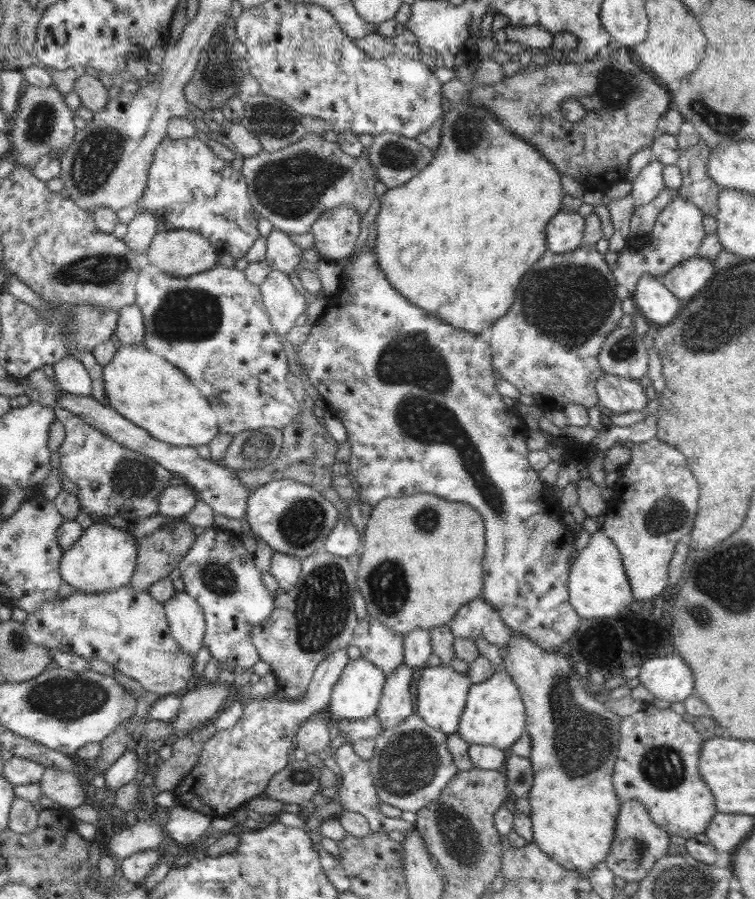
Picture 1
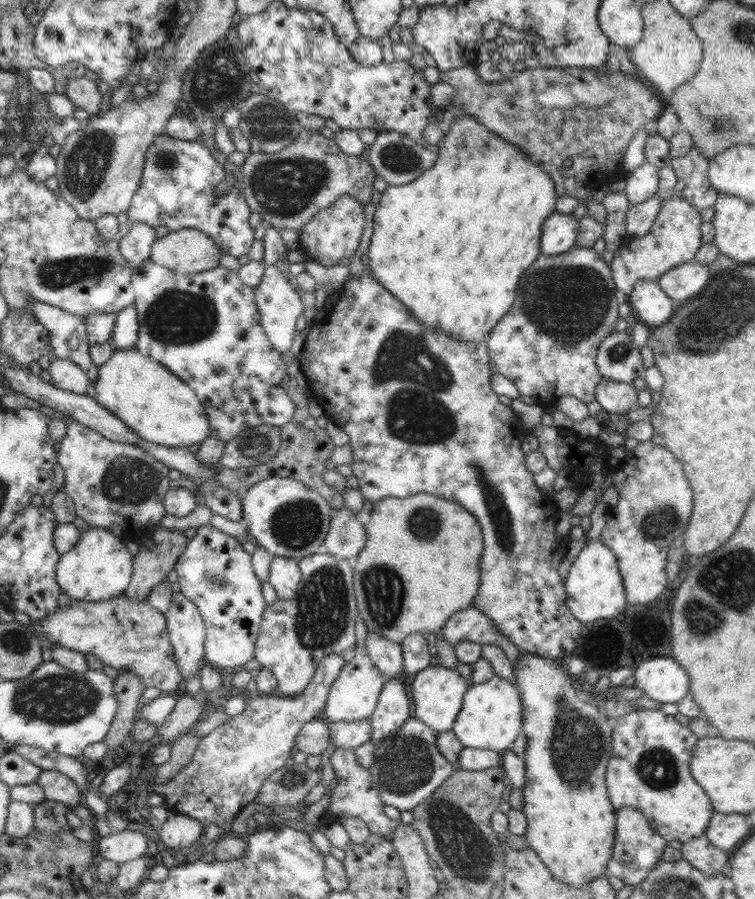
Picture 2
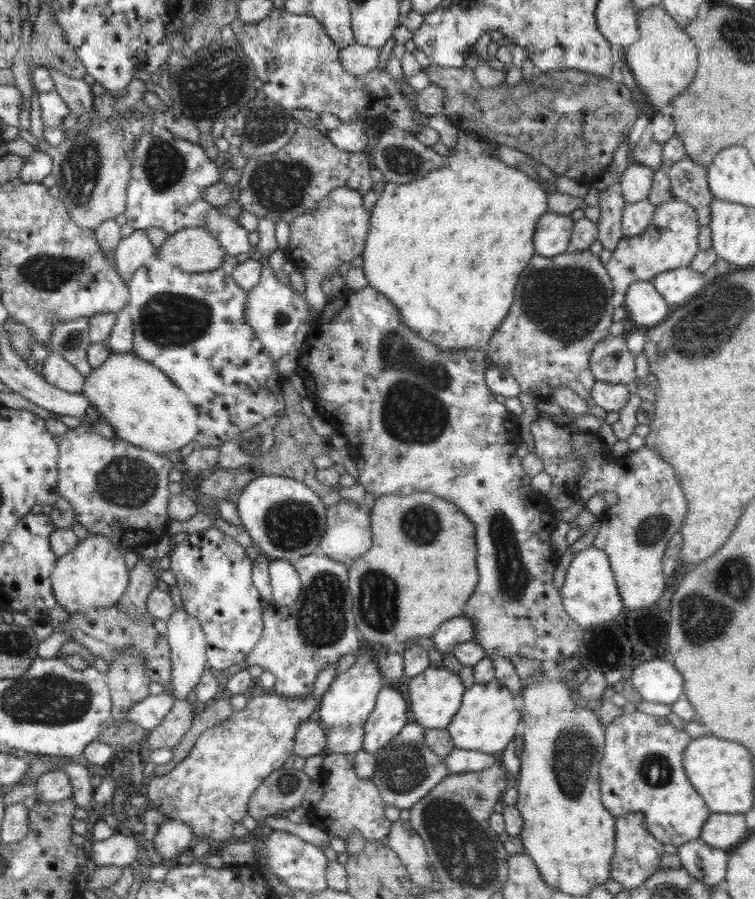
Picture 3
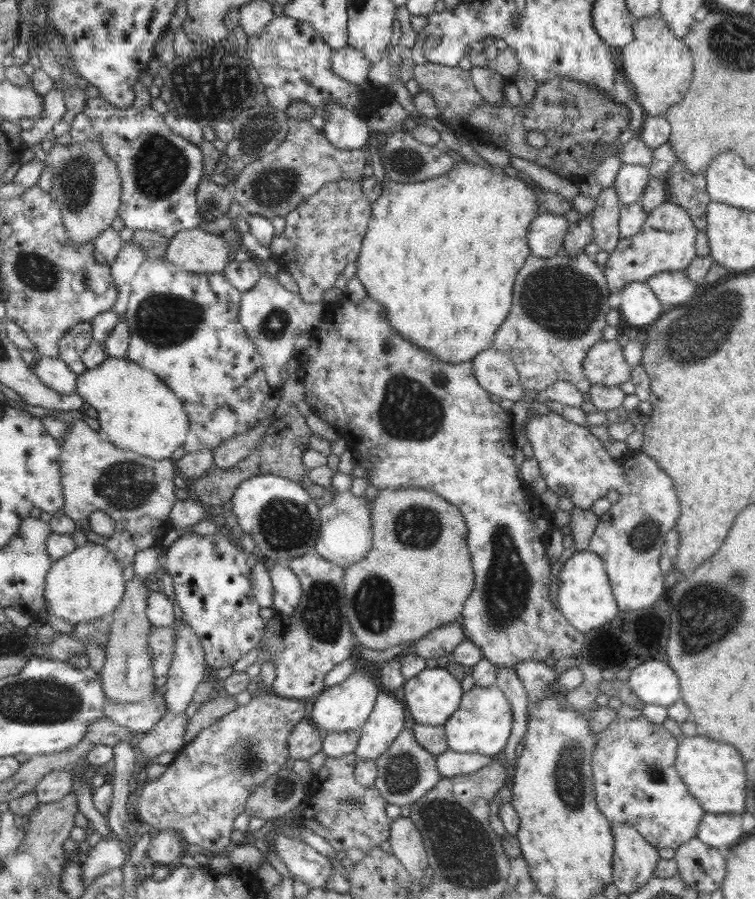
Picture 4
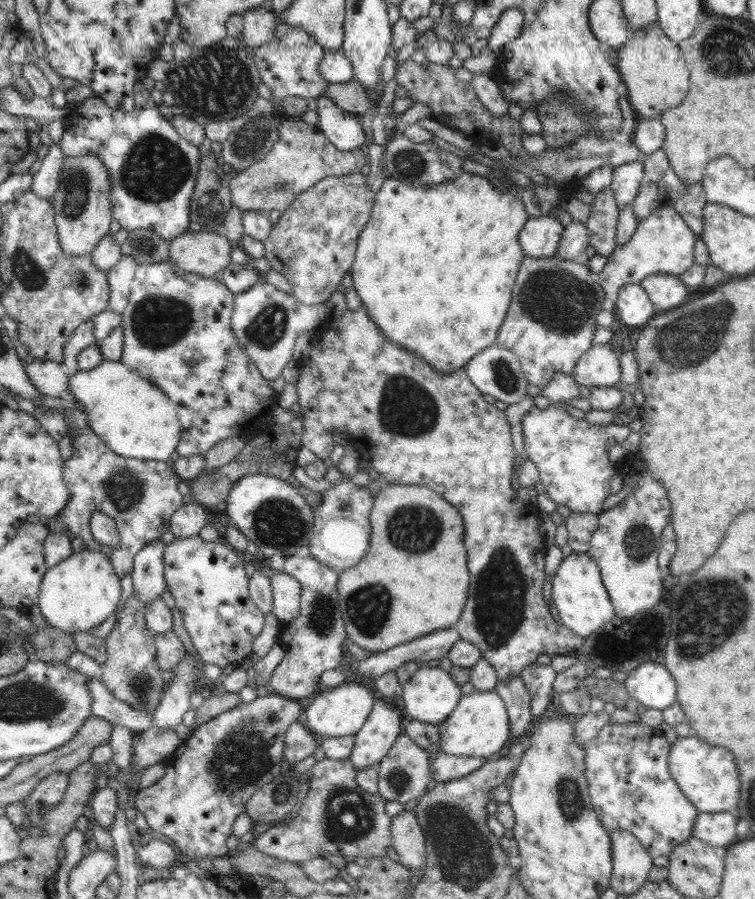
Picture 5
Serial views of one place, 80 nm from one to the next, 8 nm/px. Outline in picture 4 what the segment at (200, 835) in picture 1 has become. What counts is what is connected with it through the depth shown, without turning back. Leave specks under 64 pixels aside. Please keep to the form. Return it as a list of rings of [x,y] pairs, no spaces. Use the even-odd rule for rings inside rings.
[[[177,830],[155,831],[147,848],[147,864],[172,867],[187,851],[181,834]]]

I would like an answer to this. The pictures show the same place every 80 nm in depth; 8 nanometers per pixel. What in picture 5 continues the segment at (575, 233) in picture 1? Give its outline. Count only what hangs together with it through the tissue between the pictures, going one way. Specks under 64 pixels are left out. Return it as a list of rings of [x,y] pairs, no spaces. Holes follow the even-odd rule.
[[[554,216],[530,217],[518,235],[524,255],[540,259],[555,257],[563,230]]]

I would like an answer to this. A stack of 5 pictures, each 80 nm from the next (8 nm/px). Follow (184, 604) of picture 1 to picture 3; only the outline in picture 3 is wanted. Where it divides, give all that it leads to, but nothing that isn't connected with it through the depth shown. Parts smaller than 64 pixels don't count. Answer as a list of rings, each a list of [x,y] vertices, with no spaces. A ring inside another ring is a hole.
[[[184,606],[181,609],[175,608],[174,613],[170,614],[170,619],[167,621],[167,640],[171,648],[172,680],[169,682],[166,691],[175,700],[185,700],[199,683],[204,670],[208,668],[207,645],[202,625],[198,619],[192,617],[192,614],[184,611]]]

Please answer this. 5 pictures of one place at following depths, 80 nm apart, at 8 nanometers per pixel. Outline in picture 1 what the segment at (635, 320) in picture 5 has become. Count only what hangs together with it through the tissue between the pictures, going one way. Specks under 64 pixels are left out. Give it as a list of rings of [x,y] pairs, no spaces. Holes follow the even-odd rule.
[[[643,274],[632,293],[636,308],[642,310],[643,316],[652,326],[668,324],[686,300],[676,298],[657,277]]]

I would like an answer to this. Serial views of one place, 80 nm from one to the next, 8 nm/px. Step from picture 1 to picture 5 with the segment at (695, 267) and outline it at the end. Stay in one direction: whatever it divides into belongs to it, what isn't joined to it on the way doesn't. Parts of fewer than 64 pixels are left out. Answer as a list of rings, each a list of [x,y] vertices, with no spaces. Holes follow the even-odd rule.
[[[655,274],[644,278],[641,285],[642,288],[648,293],[652,304],[656,307],[657,314],[674,309],[675,306],[681,305],[684,301],[688,300],[688,297],[691,295],[694,296],[694,294],[687,288],[679,276]]]

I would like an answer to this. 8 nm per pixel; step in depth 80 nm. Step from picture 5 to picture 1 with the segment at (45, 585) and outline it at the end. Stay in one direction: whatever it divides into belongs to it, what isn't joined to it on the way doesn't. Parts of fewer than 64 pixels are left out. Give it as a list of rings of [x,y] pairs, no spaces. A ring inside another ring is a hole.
[[[94,521],[83,530],[82,536],[63,552],[59,566],[61,579],[74,586],[76,591],[84,593],[104,593],[128,585],[136,566],[137,540],[130,528],[118,529],[108,523]]]

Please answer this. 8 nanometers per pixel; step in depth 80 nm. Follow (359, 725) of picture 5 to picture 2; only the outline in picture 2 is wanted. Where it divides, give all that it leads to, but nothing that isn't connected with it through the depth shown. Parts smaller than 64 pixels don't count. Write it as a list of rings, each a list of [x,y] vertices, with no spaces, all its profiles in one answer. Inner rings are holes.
[[[356,617],[356,656],[351,662],[345,664],[336,681],[330,687],[328,698],[324,707],[328,722],[354,722],[370,718],[379,701],[379,694],[385,683],[385,678],[378,668],[371,662],[370,658],[364,652],[365,639],[367,638],[368,629],[364,620]]]

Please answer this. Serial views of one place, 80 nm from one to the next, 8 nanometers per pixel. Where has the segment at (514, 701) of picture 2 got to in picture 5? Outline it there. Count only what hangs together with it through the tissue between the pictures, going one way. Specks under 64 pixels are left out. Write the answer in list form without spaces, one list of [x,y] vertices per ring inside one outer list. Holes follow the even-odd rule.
[[[475,690],[470,695],[462,695],[456,708],[439,726],[439,750],[446,754],[492,759],[504,754],[509,746],[509,716],[504,701],[495,690]]]

